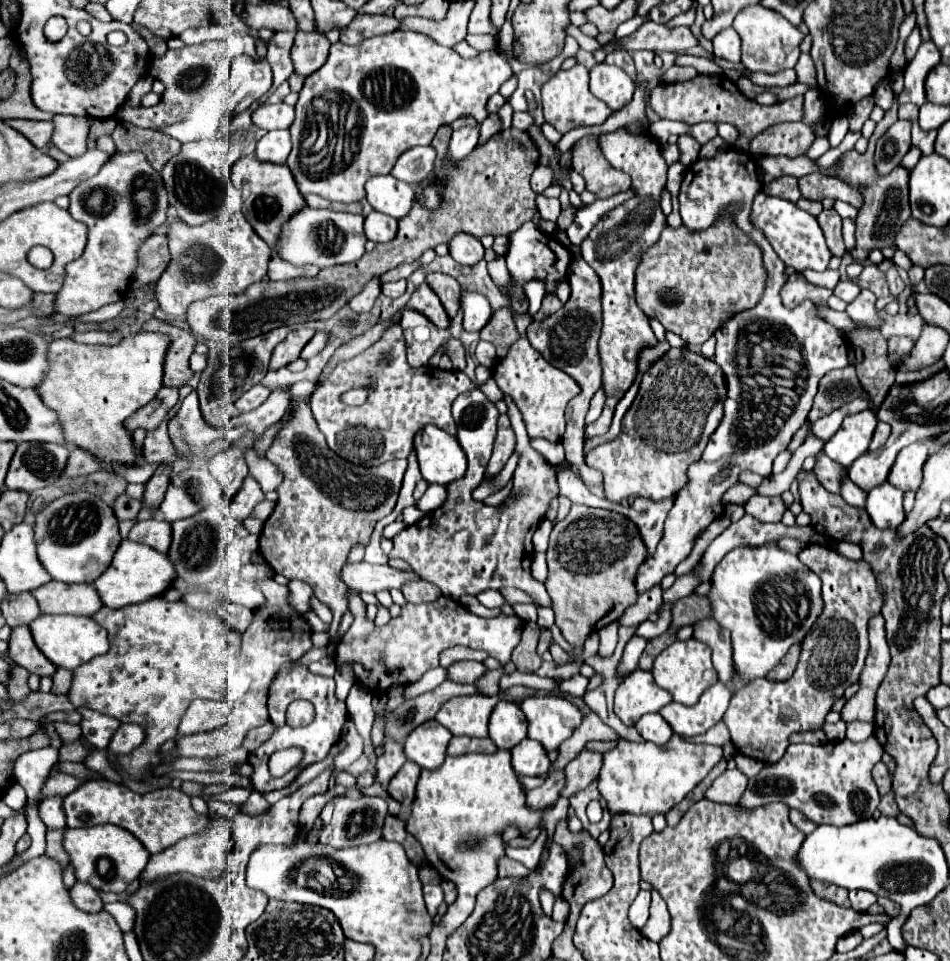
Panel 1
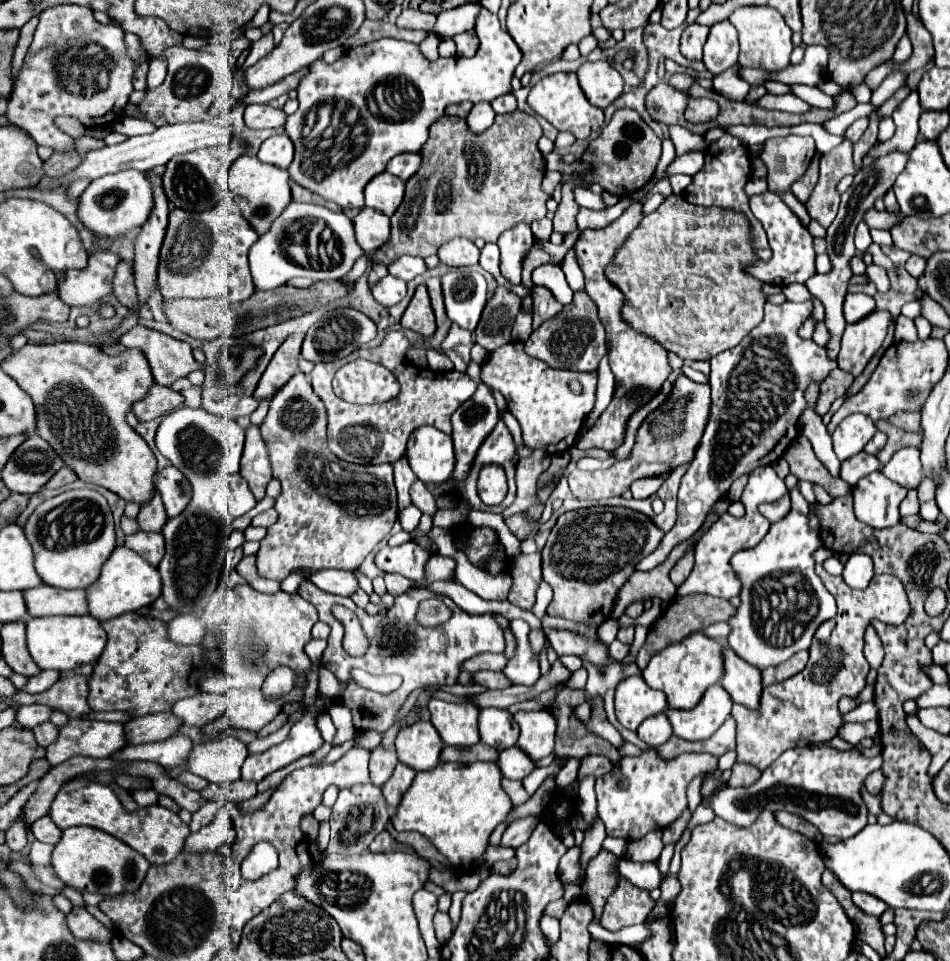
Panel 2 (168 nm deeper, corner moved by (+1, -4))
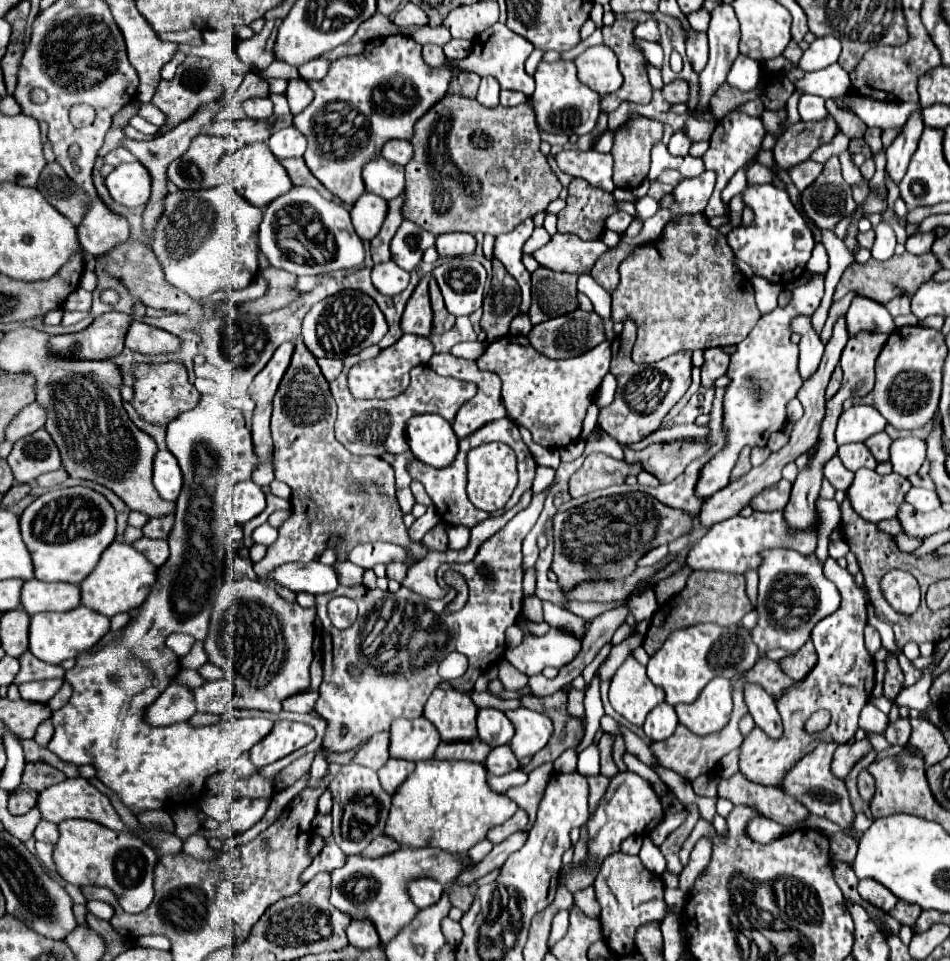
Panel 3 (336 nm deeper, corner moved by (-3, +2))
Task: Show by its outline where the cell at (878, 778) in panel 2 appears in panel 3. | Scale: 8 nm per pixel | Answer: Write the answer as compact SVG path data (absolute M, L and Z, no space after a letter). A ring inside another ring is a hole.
M861 770L857 776L857 788L859 788L859 796L863 800L871 800L873 792L875 792L875 780L871 778L871 774L867 770Z

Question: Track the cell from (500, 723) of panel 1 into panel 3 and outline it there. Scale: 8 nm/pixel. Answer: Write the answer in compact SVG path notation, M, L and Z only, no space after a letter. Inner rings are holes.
M495 708L479 710L477 730L479 730L479 738L483 738L483 742L487 742L489 746L509 744L513 738L513 732L515 732L509 718L501 710L495 710Z

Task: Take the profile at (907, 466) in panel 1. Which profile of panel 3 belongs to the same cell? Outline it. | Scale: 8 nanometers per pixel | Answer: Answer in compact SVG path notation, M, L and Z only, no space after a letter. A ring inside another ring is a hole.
M907 436L907 438L893 440L893 444L891 444L891 466L893 466L893 472L899 474L899 476L905 476L905 478L917 474L921 464L927 458L925 452L927 452L927 444L921 438Z

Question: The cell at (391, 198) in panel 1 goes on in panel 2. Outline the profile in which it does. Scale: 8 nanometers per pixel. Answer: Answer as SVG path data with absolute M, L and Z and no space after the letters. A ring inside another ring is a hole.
M383 172L381 176L371 178L365 186L365 206L377 208L385 216L393 216L403 202L403 194L405 182L397 176L391 176L389 172Z

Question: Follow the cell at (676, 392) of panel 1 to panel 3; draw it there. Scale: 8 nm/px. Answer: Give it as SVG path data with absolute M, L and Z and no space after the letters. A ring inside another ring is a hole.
M601 452L597 454L589 454L583 462L583 466L571 476L569 480L569 494L571 498L579 498L585 496L593 490L601 490L601 488L609 488L613 484L623 484L627 474L639 474L641 466L635 464L627 464L625 460L613 460Z

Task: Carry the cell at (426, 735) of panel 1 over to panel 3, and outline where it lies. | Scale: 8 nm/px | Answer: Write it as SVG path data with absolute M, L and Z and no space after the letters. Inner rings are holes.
M397 718L391 724L391 742L389 742L389 754L391 758L403 758L411 762L419 760L431 760L441 738L435 732L435 726L427 722L427 718L415 718L405 720Z

